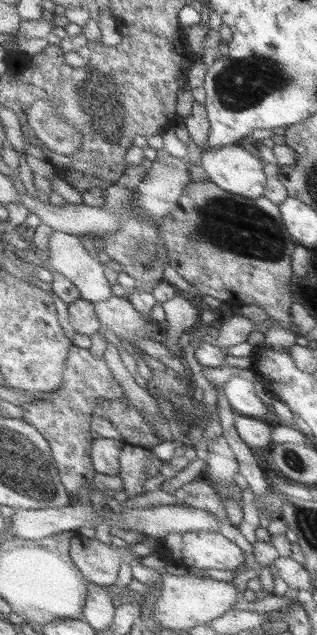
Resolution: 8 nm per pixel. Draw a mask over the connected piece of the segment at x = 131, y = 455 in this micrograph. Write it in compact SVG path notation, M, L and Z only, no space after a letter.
M124 444L122 451L122 473L120 477L124 481L124 491L128 493L128 497L134 498L142 493L146 493L144 483L148 481L148 468L150 468L150 460L157 456L152 449L140 447L138 445Z

